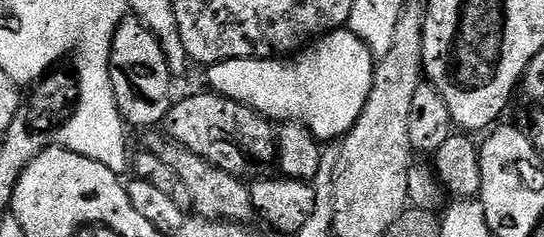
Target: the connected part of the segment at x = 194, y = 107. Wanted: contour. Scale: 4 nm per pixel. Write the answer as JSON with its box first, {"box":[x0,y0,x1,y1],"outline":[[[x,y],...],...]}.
{"box":[163,90,276,178],"outline":[[[211,90],[196,92],[185,100],[177,99],[168,111],[163,131],[175,143],[209,160],[232,176],[256,178],[273,171],[276,159],[276,128],[253,108]]]}

